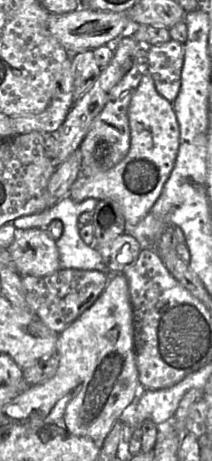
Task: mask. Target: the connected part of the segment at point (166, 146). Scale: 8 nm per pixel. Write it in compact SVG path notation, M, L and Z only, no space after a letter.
M146 74L129 104L128 121L130 147L127 155L111 169L92 177L78 177L68 196L75 202L88 198L111 199L120 207L127 226L135 226L150 211L159 198L174 167L179 148L179 125L172 103L156 90L154 81Z

